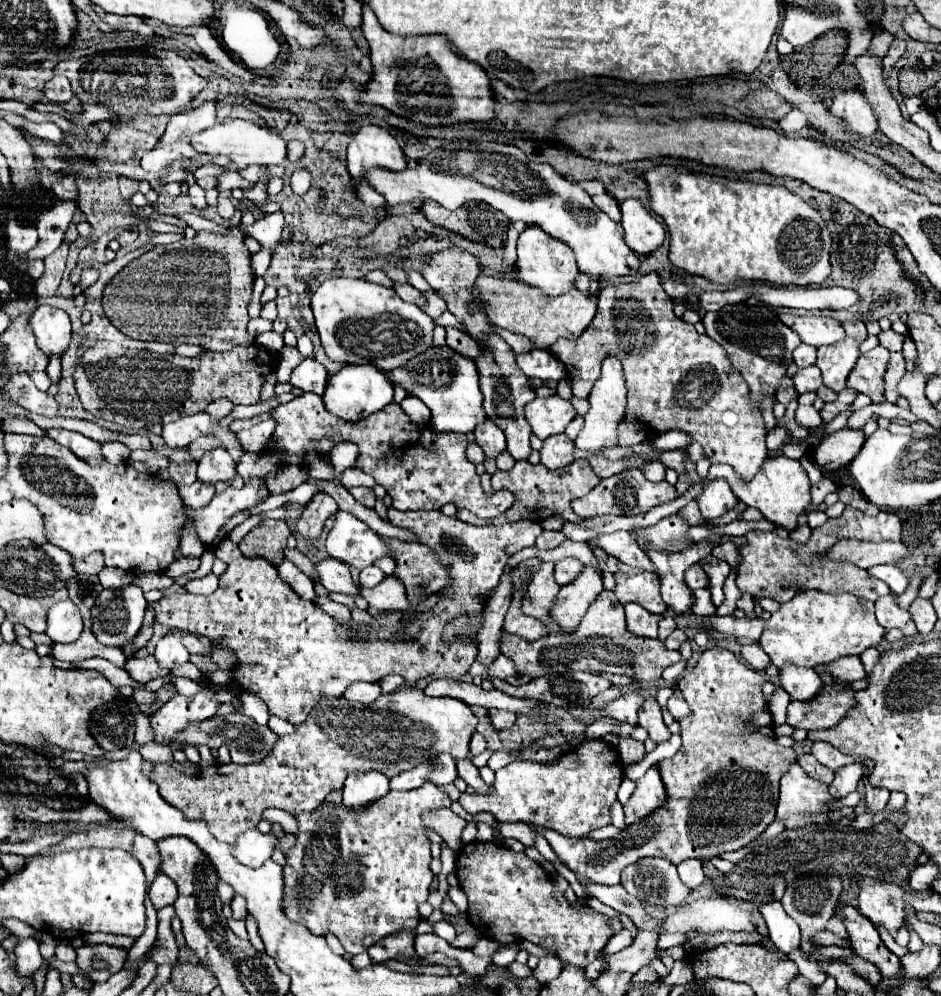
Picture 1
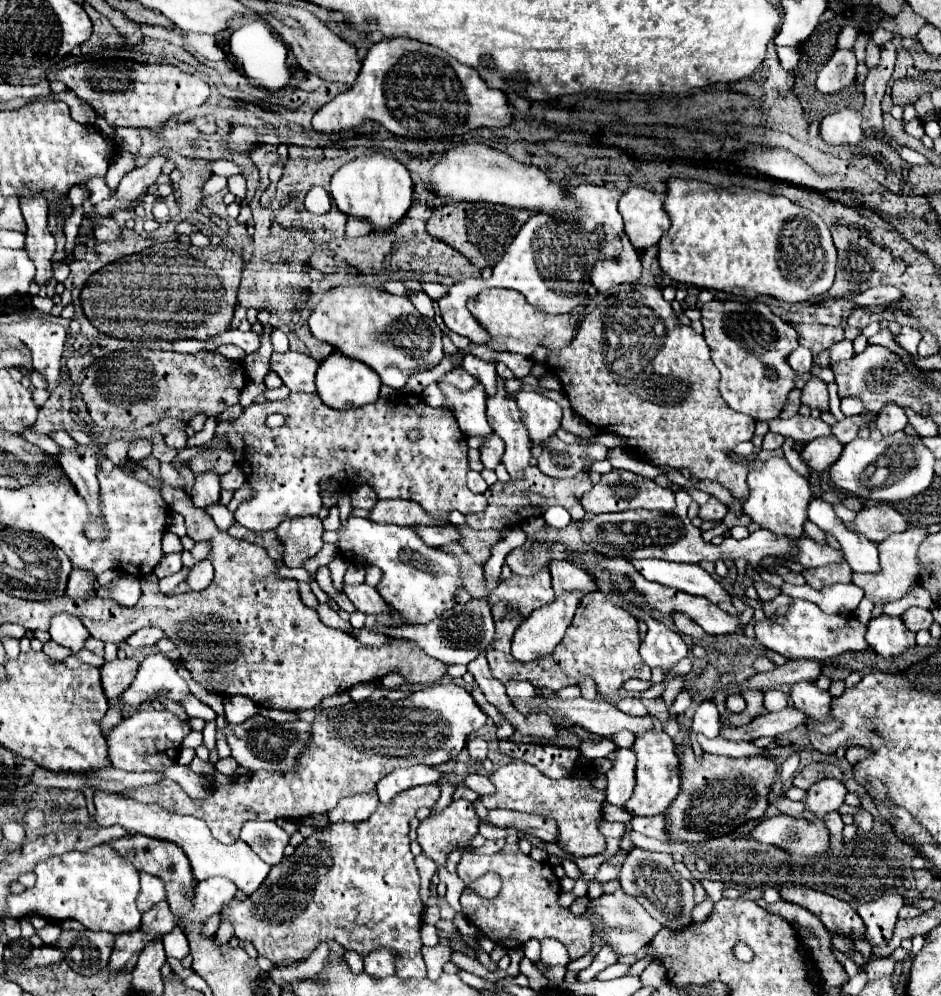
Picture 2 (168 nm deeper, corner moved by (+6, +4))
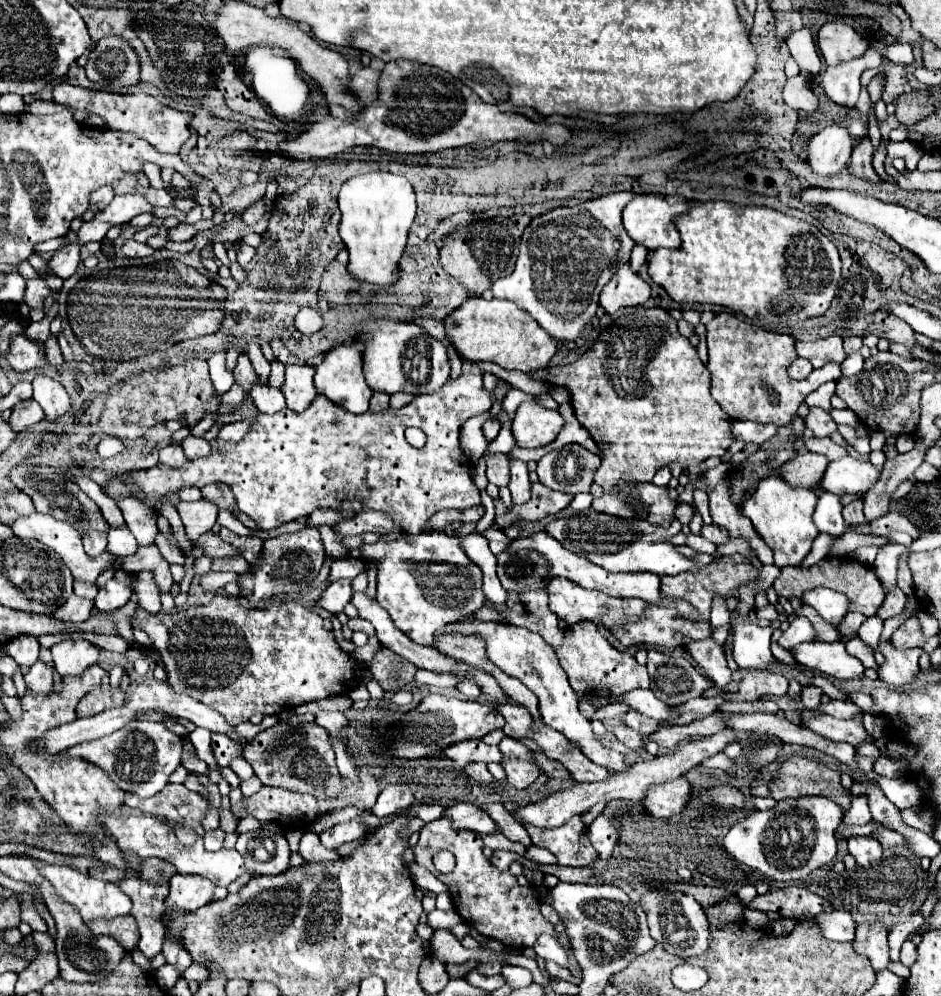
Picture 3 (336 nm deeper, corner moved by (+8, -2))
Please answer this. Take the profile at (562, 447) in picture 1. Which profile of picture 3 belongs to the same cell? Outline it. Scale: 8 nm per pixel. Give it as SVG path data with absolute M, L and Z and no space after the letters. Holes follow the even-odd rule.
M566 444L538 460L538 478L550 490L578 494L590 492L600 456L580 444Z

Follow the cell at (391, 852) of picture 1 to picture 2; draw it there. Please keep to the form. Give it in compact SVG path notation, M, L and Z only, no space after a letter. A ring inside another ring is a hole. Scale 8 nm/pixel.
M436 784L416 786L396 794L396 798L388 804L378 804L376 812L364 822L330 822L326 826L316 826L314 834L306 838L292 856L284 858L270 870L268 878L252 898L246 898L244 902L232 898L222 908L222 916L234 924L234 934L240 942L252 942L262 956L272 960L274 966L280 966L286 960L308 958L318 942L336 940L346 950L354 950L362 956L376 948L388 946L396 950L396 974L400 978L424 978L426 966L420 942L424 906L420 900L420 872L416 868L414 854L410 852L408 822L414 818L418 808L432 808L438 798L440 788Z

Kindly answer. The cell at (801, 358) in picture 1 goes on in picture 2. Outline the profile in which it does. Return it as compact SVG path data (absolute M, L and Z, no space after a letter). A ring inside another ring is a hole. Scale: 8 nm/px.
M798 346L790 354L788 362L796 372L810 372L812 370L812 352L808 352L808 348L804 348L804 346Z

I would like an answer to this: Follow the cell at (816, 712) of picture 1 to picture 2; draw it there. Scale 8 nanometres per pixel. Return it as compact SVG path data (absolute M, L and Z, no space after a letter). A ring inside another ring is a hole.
M786 706L780 712L768 712L766 716L754 718L746 728L722 728L720 734L728 740L752 740L760 736L780 736L800 724L806 724L804 714L794 706Z

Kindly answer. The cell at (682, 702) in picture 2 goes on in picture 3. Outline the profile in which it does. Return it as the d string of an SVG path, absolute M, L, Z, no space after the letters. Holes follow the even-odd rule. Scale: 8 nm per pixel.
M750 670L742 682L737 693L727 692L717 686L706 690L702 697L721 695L730 701L755 701L762 696L784 696L788 692L788 680L782 674L774 674L768 670Z

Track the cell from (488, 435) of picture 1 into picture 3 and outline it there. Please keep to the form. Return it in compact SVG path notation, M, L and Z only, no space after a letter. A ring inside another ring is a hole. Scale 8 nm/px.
M506 454L488 456L486 476L496 486L508 486L508 482L510 482L510 460L508 460L508 456Z

